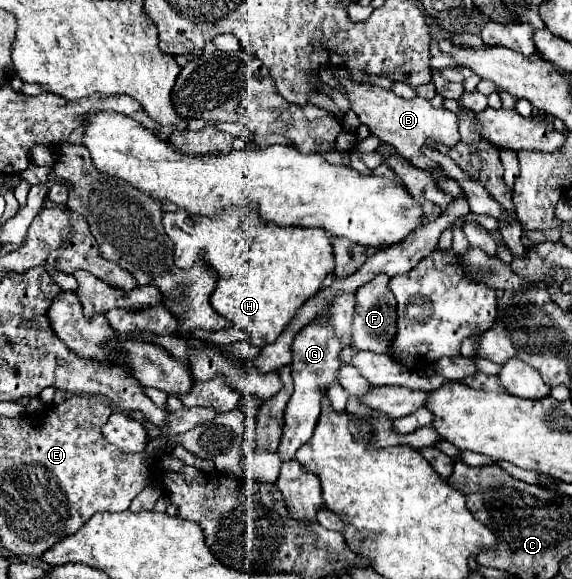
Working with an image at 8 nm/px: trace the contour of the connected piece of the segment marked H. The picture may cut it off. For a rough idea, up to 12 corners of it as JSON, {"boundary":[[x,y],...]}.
{"boundary":[[256,206],[164,214],[174,264],[218,276],[210,344],[272,344],[334,270],[322,228]]}

